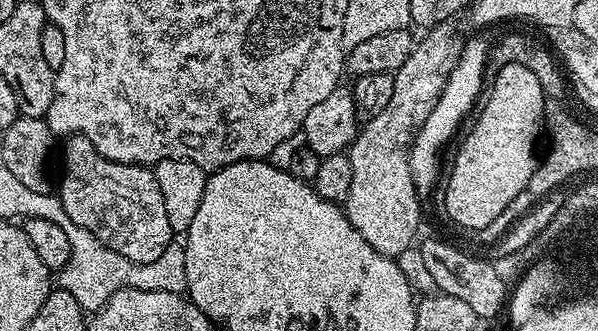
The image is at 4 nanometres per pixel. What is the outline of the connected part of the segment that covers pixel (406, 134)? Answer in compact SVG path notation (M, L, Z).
M445 21L436 27L425 30L417 38L412 55L408 55L404 67L392 74L394 86L392 87L392 103L380 111L380 115L369 118L359 128L358 137L349 147L350 162L352 163L352 191L348 191L348 199L344 203L346 217L372 243L376 251L386 257L398 258L408 248L415 244L414 236L418 233L418 224L422 221L423 202L416 195L416 187L412 183L412 167L410 166L410 149L414 146L414 134L418 128L432 115L432 107L440 99L444 87L450 78L450 72L462 54L463 34L454 30L451 22Z

